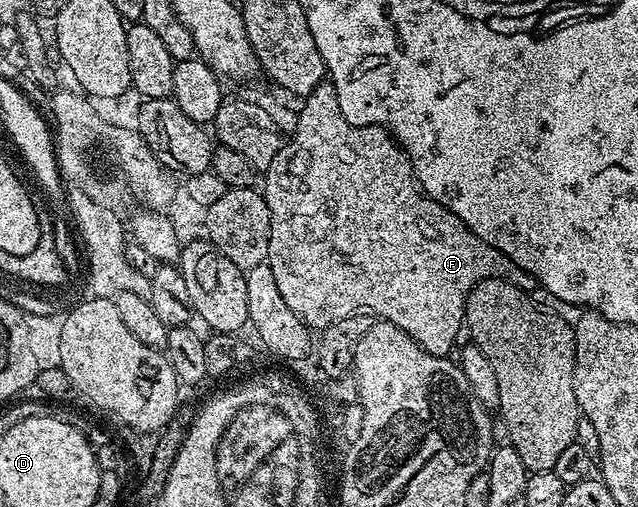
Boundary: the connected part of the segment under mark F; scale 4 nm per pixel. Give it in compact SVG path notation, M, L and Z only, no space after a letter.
M323 80L317 84L317 87L303 99L302 104L304 107L299 107L292 139L284 143L278 156L274 156L274 160L270 160L270 164L263 171L262 193L270 212L268 266L274 272L278 289L282 291L282 300L286 300L286 305L310 328L323 328L334 320L342 320L351 314L371 312L383 321L393 322L395 326L402 328L406 336L414 339L426 352L447 358L453 353L452 349L457 349L456 337L459 336L460 330L462 334L465 329L464 309L467 306L467 298L480 281L484 278L504 277L511 279L518 289L527 292L537 289L537 280L530 276L530 272L518 270L505 254L498 252L498 248L488 246L478 236L474 236L474 232L470 232L470 228L466 228L466 224L462 224L462 220L458 220L458 216L451 214L441 202L422 196L416 185L416 177L412 175L411 160L384 127L355 126L350 124L350 120L346 120L346 116L342 116L342 108L338 105L338 92L331 81Z

